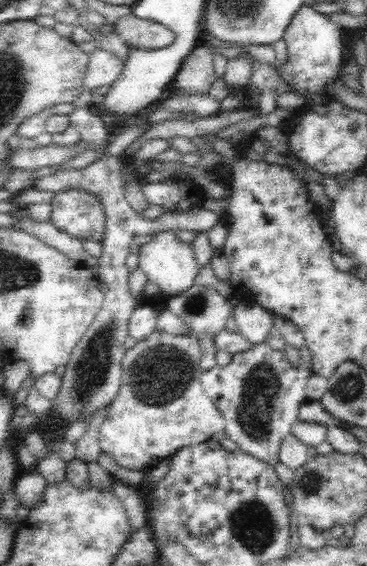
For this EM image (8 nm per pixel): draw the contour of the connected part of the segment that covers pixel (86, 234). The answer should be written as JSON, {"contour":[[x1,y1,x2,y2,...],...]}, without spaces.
{"contour":[[70,188,51,198,52,224,78,239,89,238,101,243,106,236,106,212,103,201,83,189]]}

